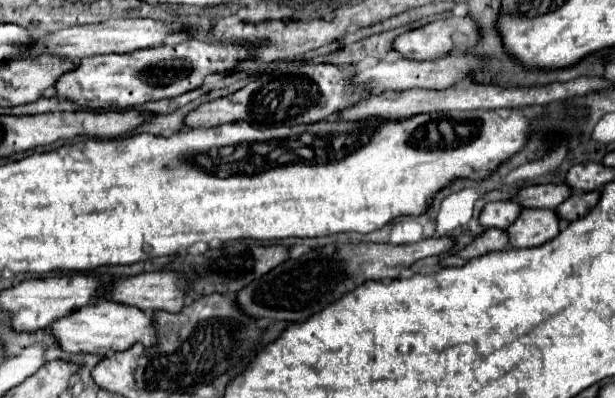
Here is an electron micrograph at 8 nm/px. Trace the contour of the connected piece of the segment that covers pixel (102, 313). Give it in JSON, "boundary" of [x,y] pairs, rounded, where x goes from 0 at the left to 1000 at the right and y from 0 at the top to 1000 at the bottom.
{"boundary":[[[159,754],[156,764],[120,779],[107,799],[98,799],[81,814],[81,834],[94,864],[111,889],[159,889],[172,894],[176,884],[208,879],[215,864],[231,859],[237,879],[250,869],[250,819],[244,789],[224,779],[221,769],[198,769],[189,759]]]}

